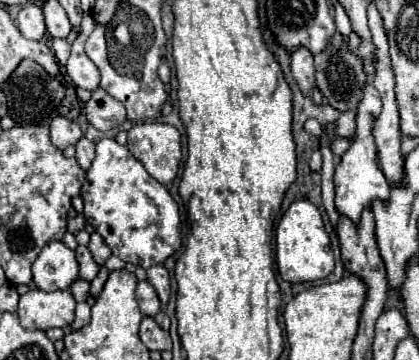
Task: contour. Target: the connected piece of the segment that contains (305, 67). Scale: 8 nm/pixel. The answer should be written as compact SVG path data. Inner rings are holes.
M304 47L294 51L292 53L292 61L290 61L290 69L292 69L292 75L294 75L302 95L310 95L310 91L316 87L314 57L312 57L312 53L306 51Z

